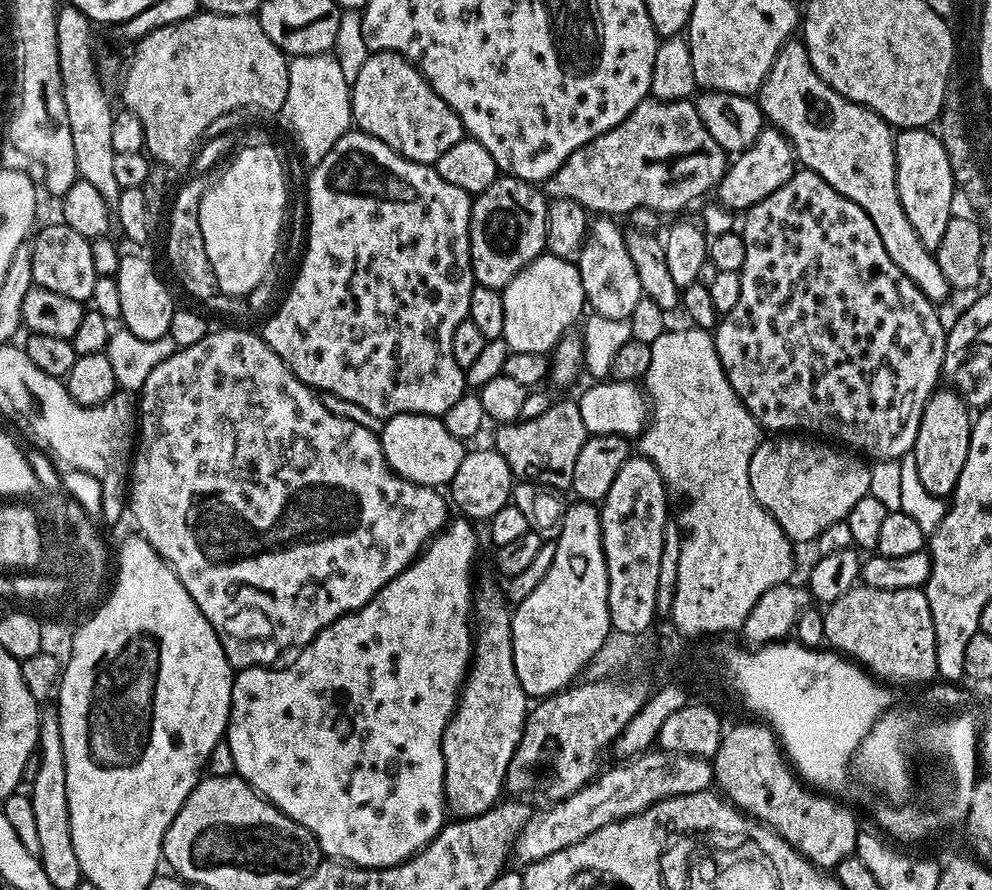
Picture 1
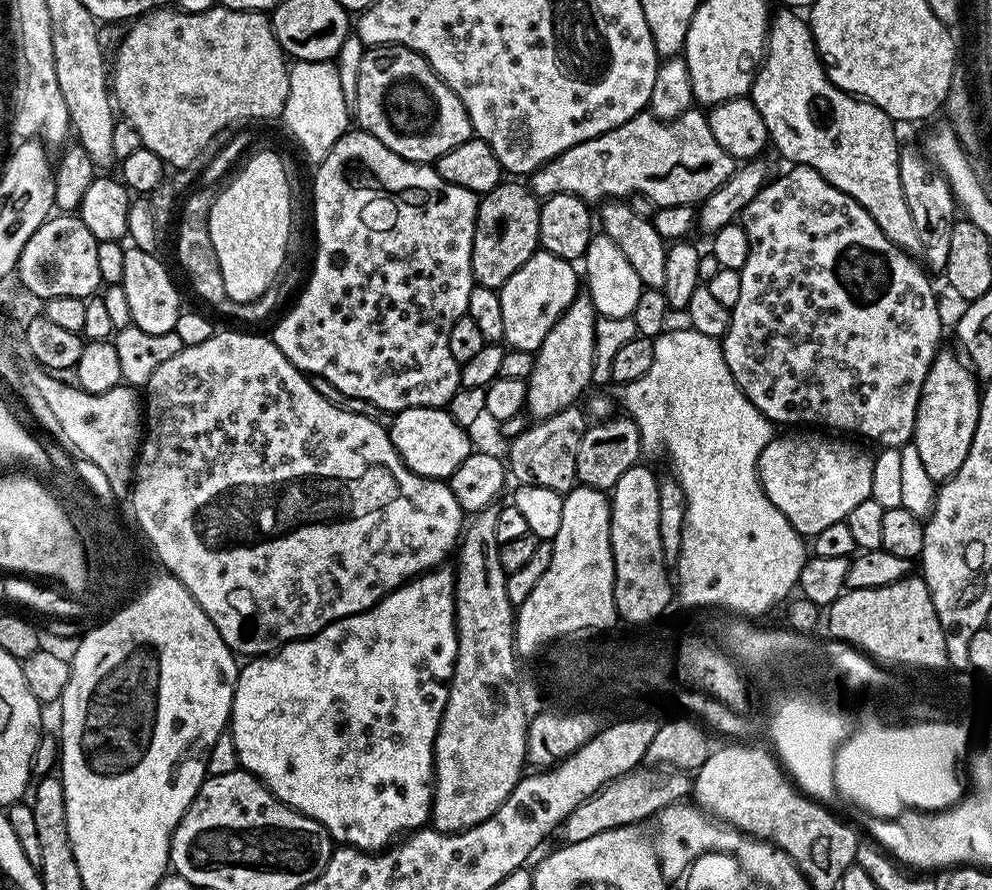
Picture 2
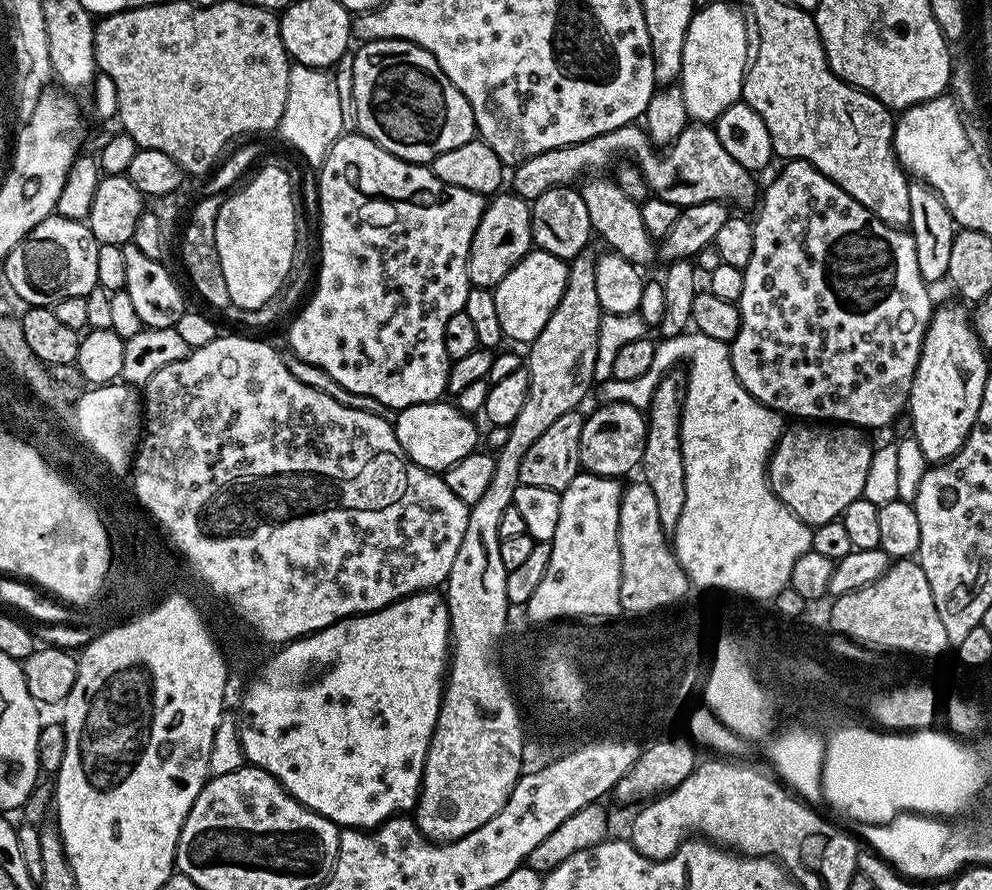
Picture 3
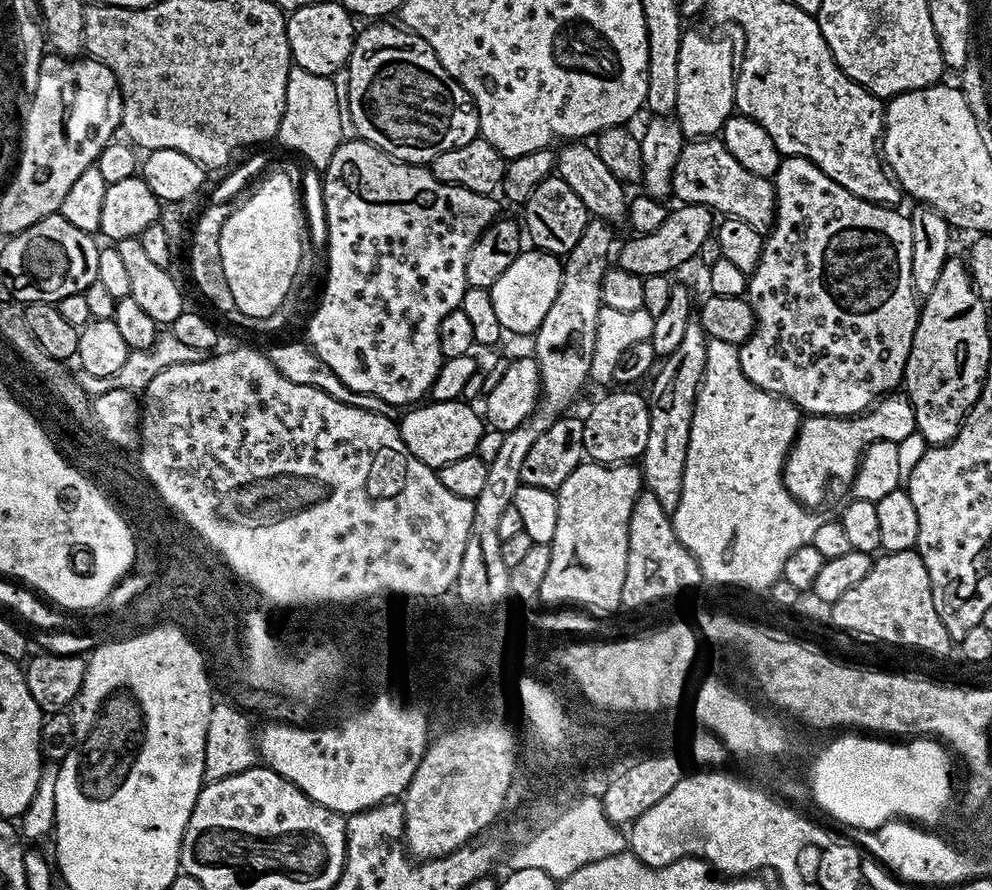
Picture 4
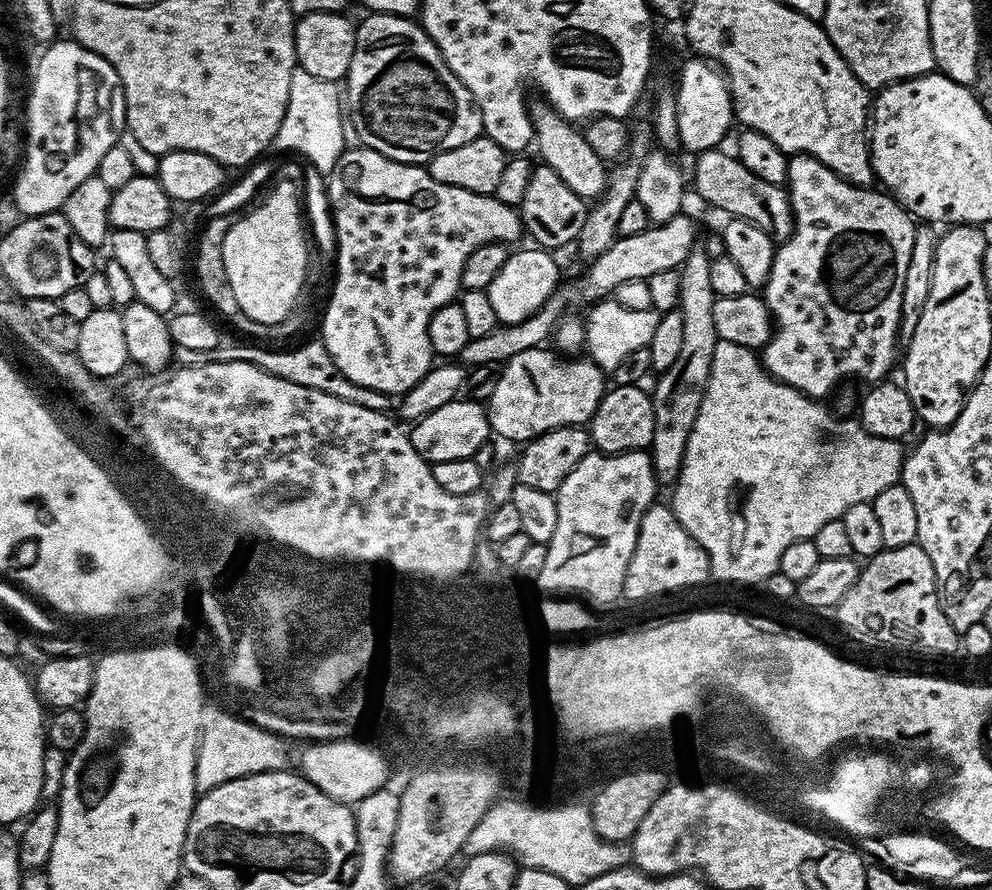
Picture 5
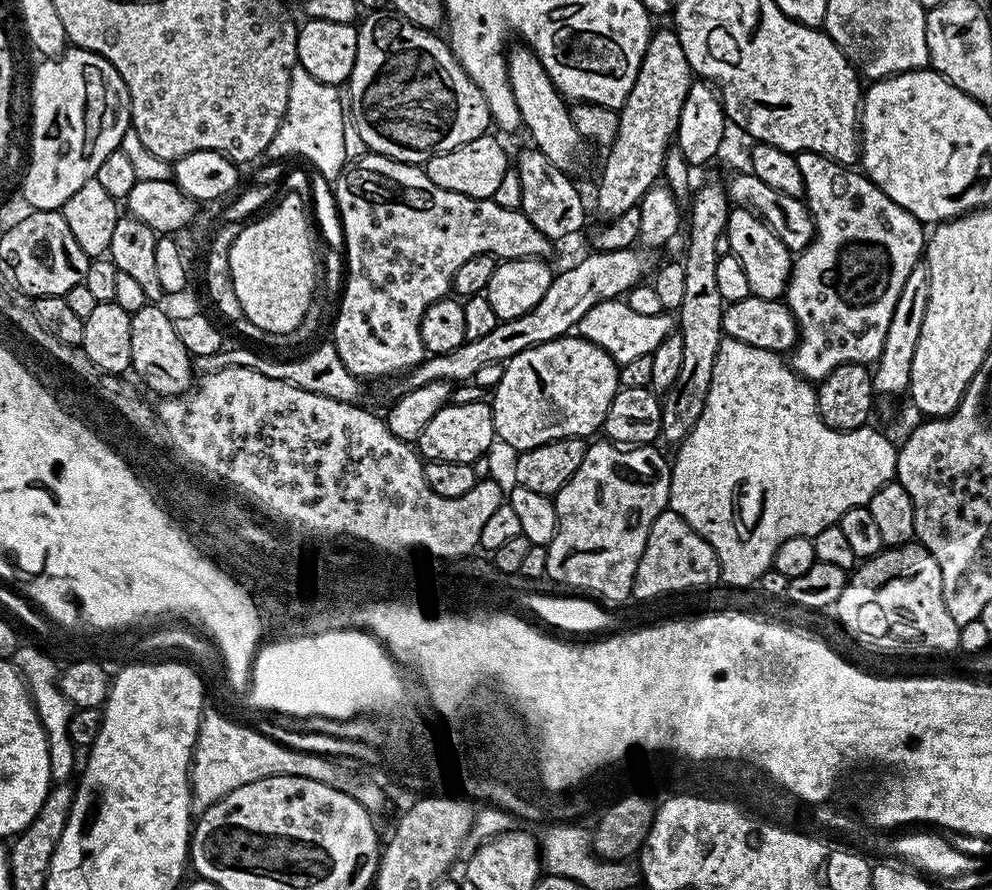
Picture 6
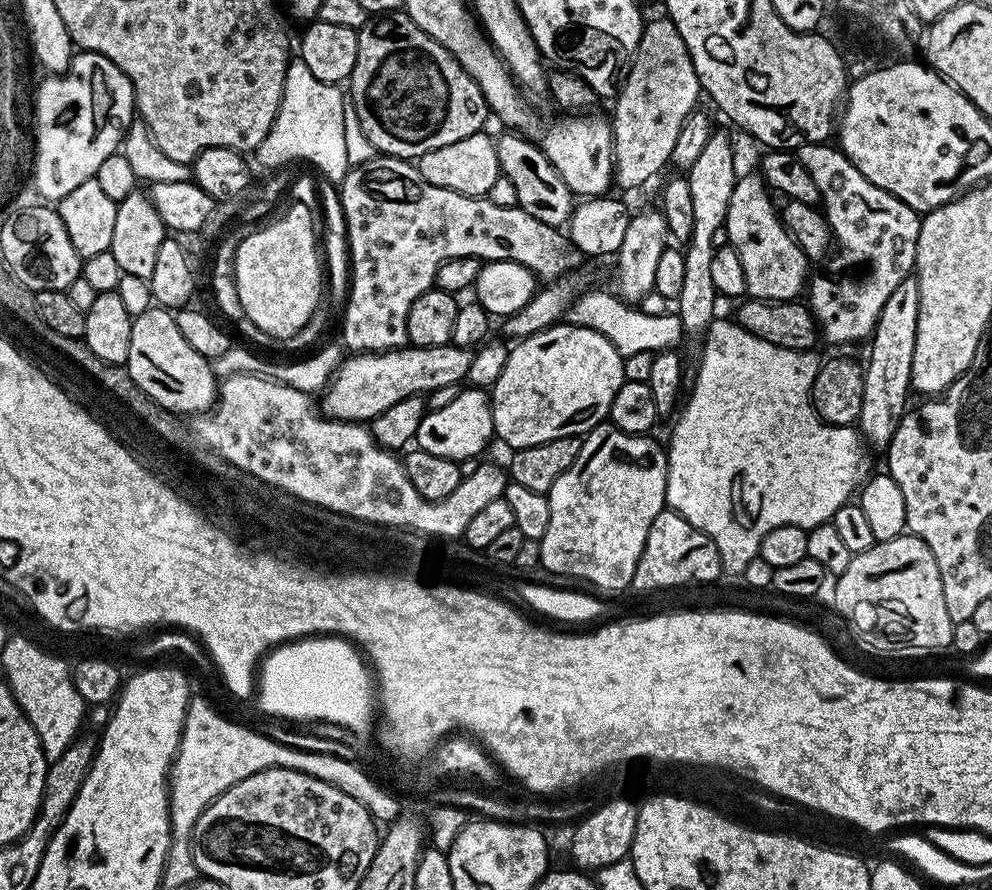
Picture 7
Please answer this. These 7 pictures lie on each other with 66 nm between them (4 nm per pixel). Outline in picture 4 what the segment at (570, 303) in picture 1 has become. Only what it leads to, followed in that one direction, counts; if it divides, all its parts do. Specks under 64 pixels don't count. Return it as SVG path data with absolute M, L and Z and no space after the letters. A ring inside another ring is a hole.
M524 250L514 262L494 282L490 289L494 311L498 314L498 322L505 333L528 332L535 334L538 326L542 326L542 318L550 314L550 306L554 298L558 298L558 286L562 278L562 260L550 252Z

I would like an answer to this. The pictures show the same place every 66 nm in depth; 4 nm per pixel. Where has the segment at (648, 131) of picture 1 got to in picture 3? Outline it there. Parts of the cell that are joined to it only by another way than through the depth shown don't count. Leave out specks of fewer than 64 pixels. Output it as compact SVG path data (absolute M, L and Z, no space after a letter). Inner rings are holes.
M699 122L689 123L687 128L678 134L676 141L667 145L665 156L659 156L647 131L635 123L622 126L618 130L610 130L601 136L590 138L586 142L578 142L570 146L562 146L554 150L546 150L542 154L534 154L526 158L526 162L515 165L510 176L510 188L517 196L529 202L537 200L546 190L561 186L572 186L577 183L576 176L583 172L596 174L599 168L613 163L617 158L631 158L639 165L641 174L655 195L666 202L674 202L681 210L715 200L727 202L729 205L741 204L748 208L757 203L758 188L753 173L747 172L718 142L715 127Z

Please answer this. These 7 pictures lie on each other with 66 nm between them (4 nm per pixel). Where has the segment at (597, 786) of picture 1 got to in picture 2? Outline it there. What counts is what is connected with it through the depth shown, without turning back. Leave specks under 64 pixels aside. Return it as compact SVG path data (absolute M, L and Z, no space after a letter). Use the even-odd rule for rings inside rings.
M641 766L612 780L605 788L600 789L595 796L575 808L562 825L564 840L567 843L582 842L586 838L594 838L594 834L602 834L611 828L626 828L639 825L640 820L651 821L656 813L671 804L679 804L685 799L684 796L693 791L694 780L687 772L679 768L667 766Z

